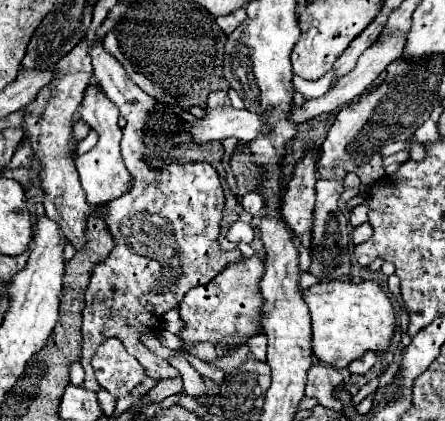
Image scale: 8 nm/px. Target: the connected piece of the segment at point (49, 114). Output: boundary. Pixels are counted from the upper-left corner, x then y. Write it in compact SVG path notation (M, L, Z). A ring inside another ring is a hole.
M80 42L76 48L70 50L70 54L66 54L58 62L54 80L38 92L34 102L26 106L26 118L24 118L24 128L36 152L36 158L44 164L40 180L45 192L43 198L45 214L50 220L58 222L62 234L76 246L76 250L86 242L84 226L86 226L86 216L90 214L90 206L86 202L86 194L82 190L78 170L74 164L76 152L74 152L74 130L72 130L72 120L84 98L84 90L92 80L88 46L90 42Z

